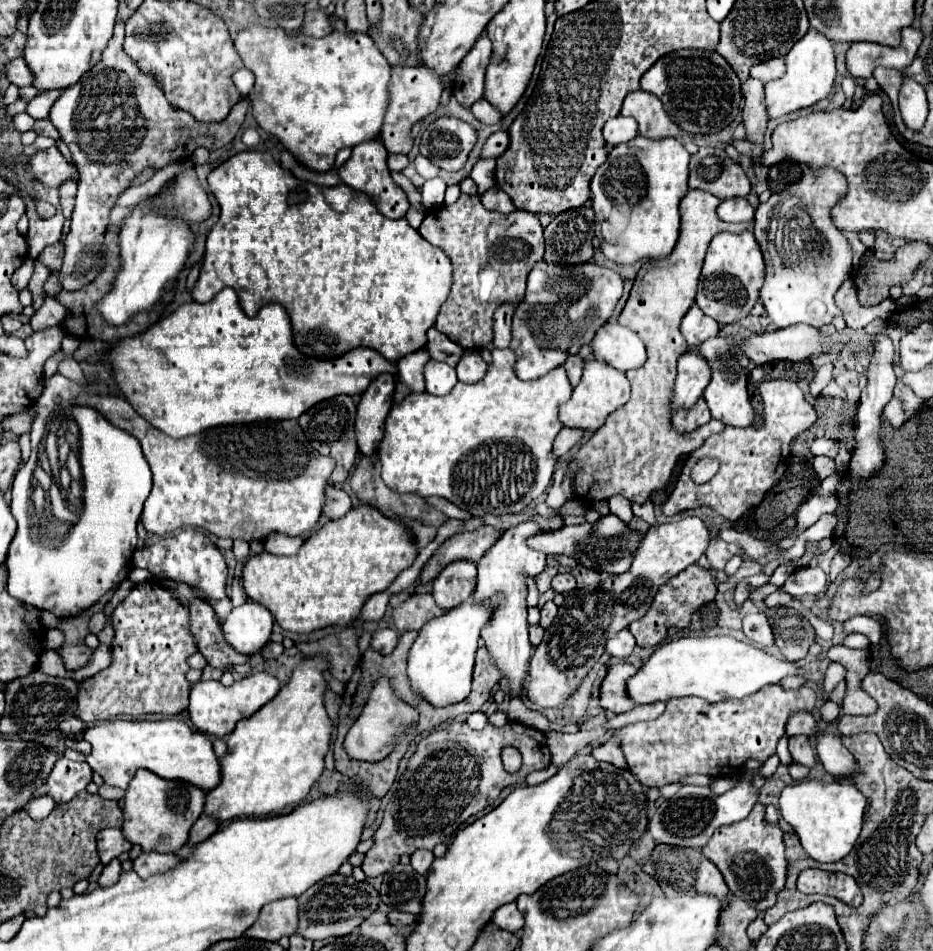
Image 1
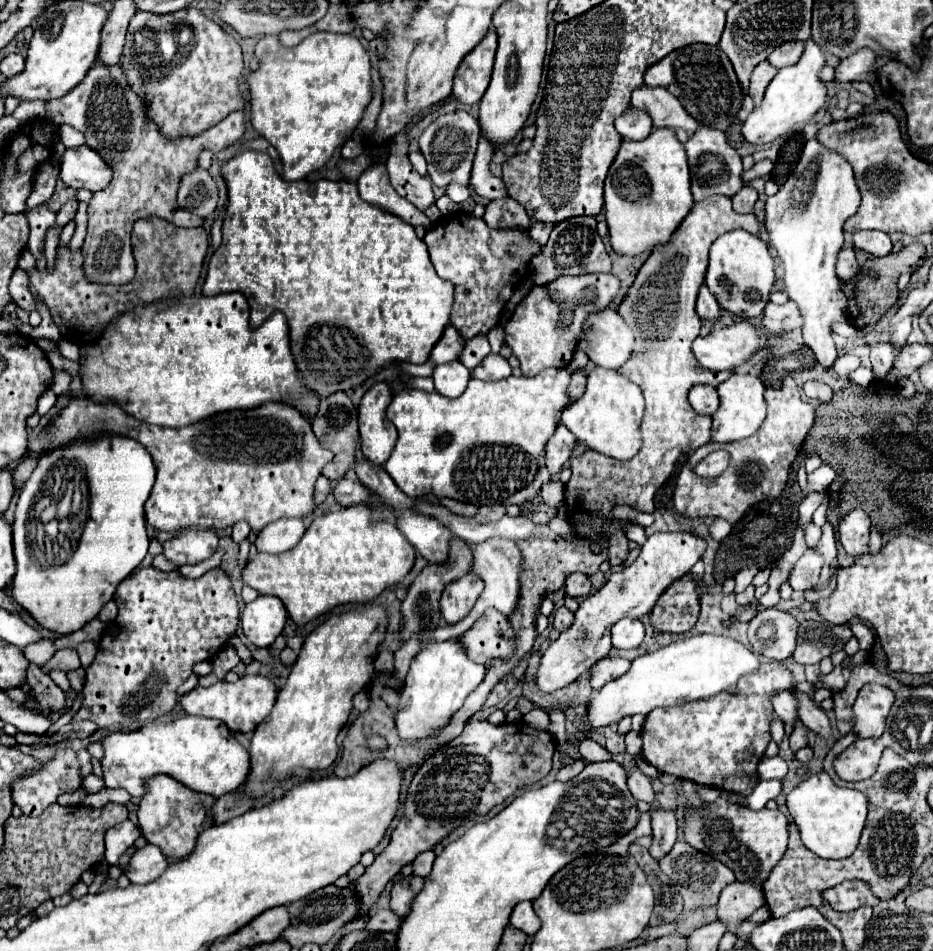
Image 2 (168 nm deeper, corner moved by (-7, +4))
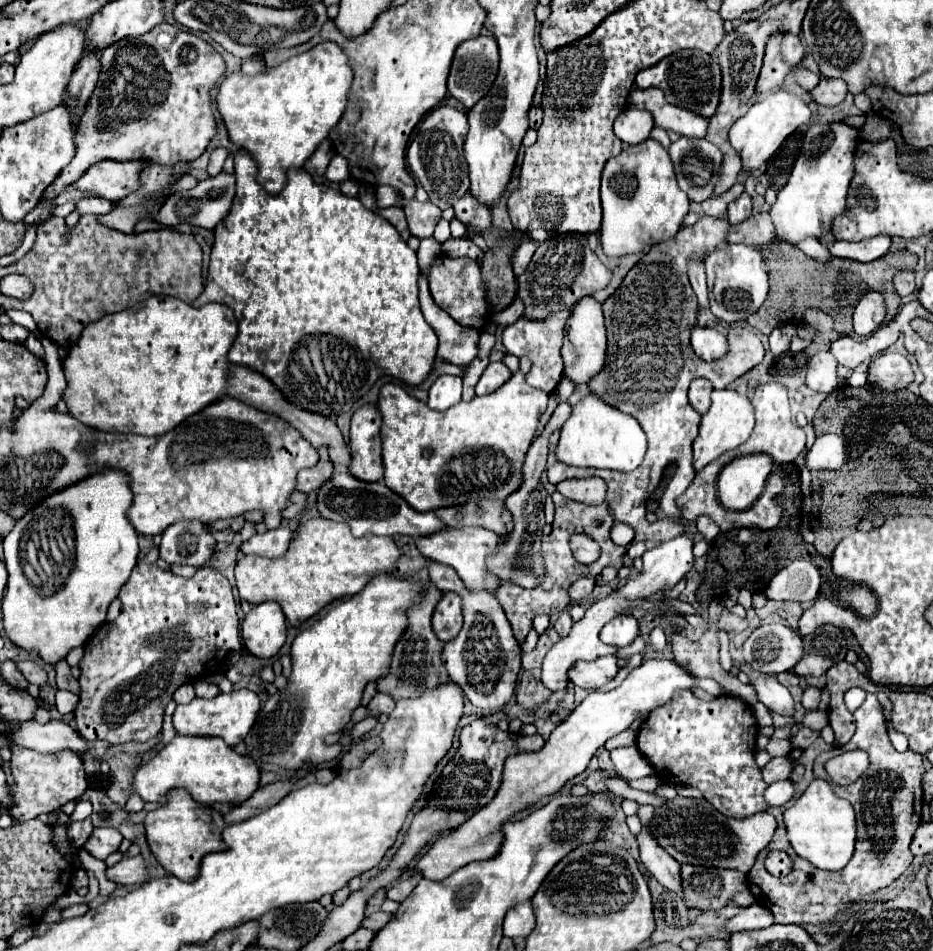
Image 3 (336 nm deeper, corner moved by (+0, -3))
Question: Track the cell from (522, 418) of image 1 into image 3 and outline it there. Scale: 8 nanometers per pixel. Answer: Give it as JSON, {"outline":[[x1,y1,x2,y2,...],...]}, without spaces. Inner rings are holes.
{"outline":[[521,361,519,371,497,391,475,397,473,401,457,403,447,411,433,411,427,403,405,393,403,387,387,383,381,387,377,409,381,413,381,443,385,485,401,495,417,511,433,511,467,503,469,499,505,499,521,485,521,467,525,453,533,441,539,419,547,409,547,395,525,383,527,361]]}

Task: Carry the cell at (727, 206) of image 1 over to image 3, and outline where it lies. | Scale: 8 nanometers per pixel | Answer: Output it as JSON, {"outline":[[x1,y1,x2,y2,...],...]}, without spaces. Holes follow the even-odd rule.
{"outline":[[741,193,735,201,729,203,727,219,729,223,741,223,751,215,751,197,747,193]]}

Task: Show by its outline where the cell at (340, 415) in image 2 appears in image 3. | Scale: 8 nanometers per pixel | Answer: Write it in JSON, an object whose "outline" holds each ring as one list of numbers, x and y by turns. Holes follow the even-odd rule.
{"outline":[[319,447,317,453,319,453,319,463,311,469,303,469,297,473,297,491,301,491,301,493,319,489,333,473,333,463,331,463,325,447]]}

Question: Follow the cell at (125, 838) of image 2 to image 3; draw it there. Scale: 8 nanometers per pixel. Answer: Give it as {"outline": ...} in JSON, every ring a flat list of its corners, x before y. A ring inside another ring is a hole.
{"outline":[[97,827,97,829,93,829,93,833,87,839,87,843,83,845,83,849,97,859,107,859,111,853,115,853,119,849,121,841,123,841,123,835,117,829]]}

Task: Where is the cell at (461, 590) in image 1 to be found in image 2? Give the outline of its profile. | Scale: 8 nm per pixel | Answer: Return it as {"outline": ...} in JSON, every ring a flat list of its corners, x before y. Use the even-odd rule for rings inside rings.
{"outline":[[472,570,466,576,462,576,460,580,452,580,450,584,446,584,442,598,440,598,442,618,448,624,462,620,472,610,472,606,478,600,482,590,484,590,484,582]]}

